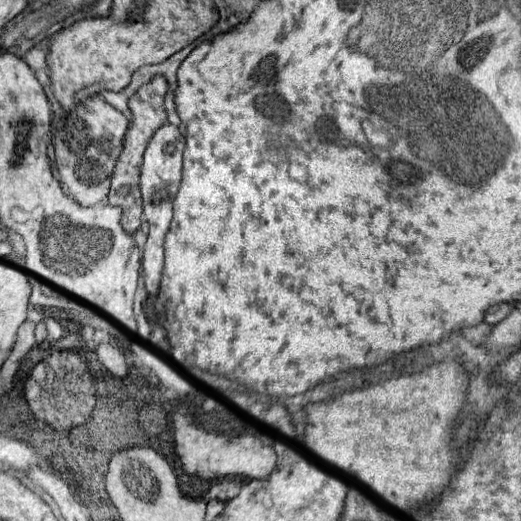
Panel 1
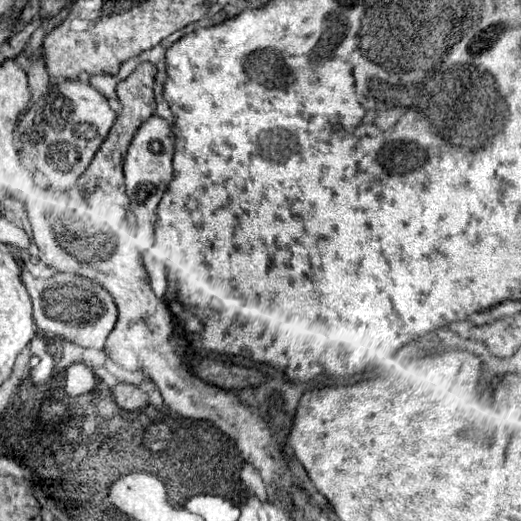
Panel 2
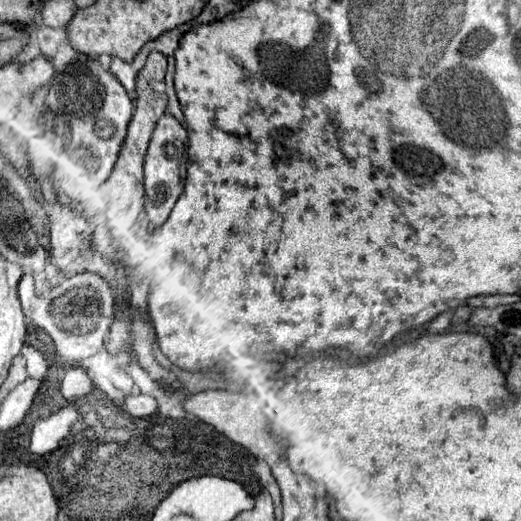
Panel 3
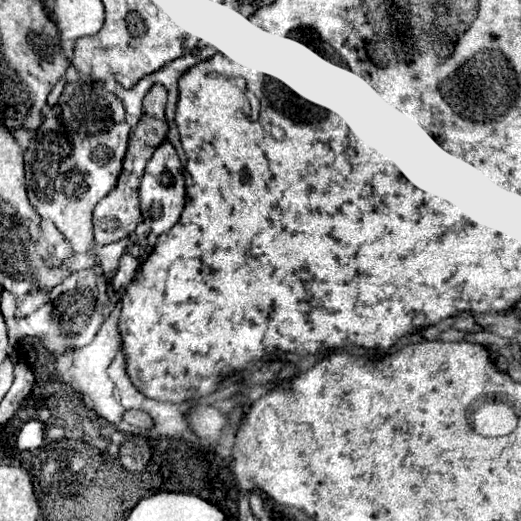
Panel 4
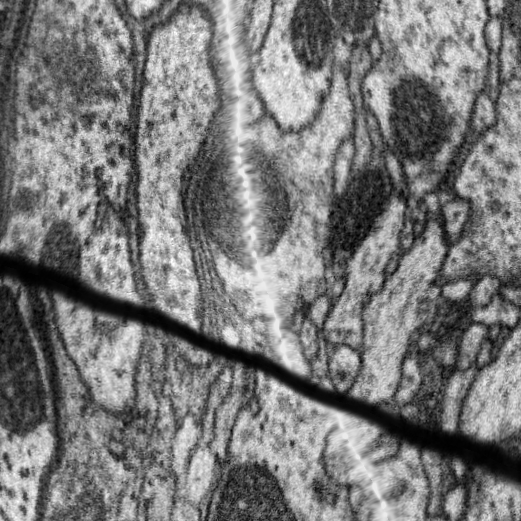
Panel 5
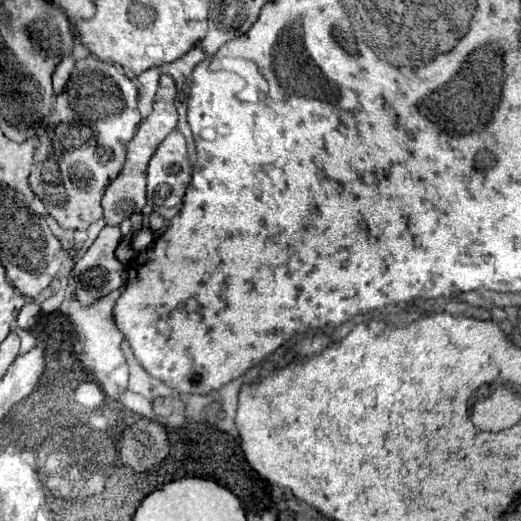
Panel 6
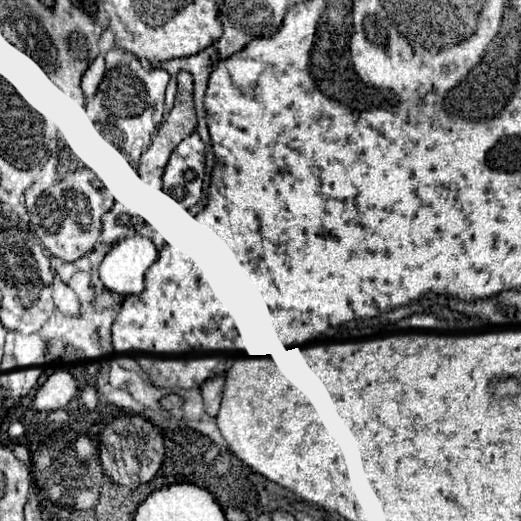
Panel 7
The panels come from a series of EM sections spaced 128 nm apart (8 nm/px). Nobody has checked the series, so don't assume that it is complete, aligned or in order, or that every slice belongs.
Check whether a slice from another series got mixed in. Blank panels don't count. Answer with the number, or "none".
5

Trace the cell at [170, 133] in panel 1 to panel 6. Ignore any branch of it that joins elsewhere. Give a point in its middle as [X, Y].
[169, 173]

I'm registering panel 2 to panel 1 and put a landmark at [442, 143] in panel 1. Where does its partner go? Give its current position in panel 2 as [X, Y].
[441, 128]

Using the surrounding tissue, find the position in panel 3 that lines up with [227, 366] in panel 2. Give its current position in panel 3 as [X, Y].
[219, 369]

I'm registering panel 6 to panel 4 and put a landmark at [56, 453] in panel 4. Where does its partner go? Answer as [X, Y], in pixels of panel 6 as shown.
[58, 442]

